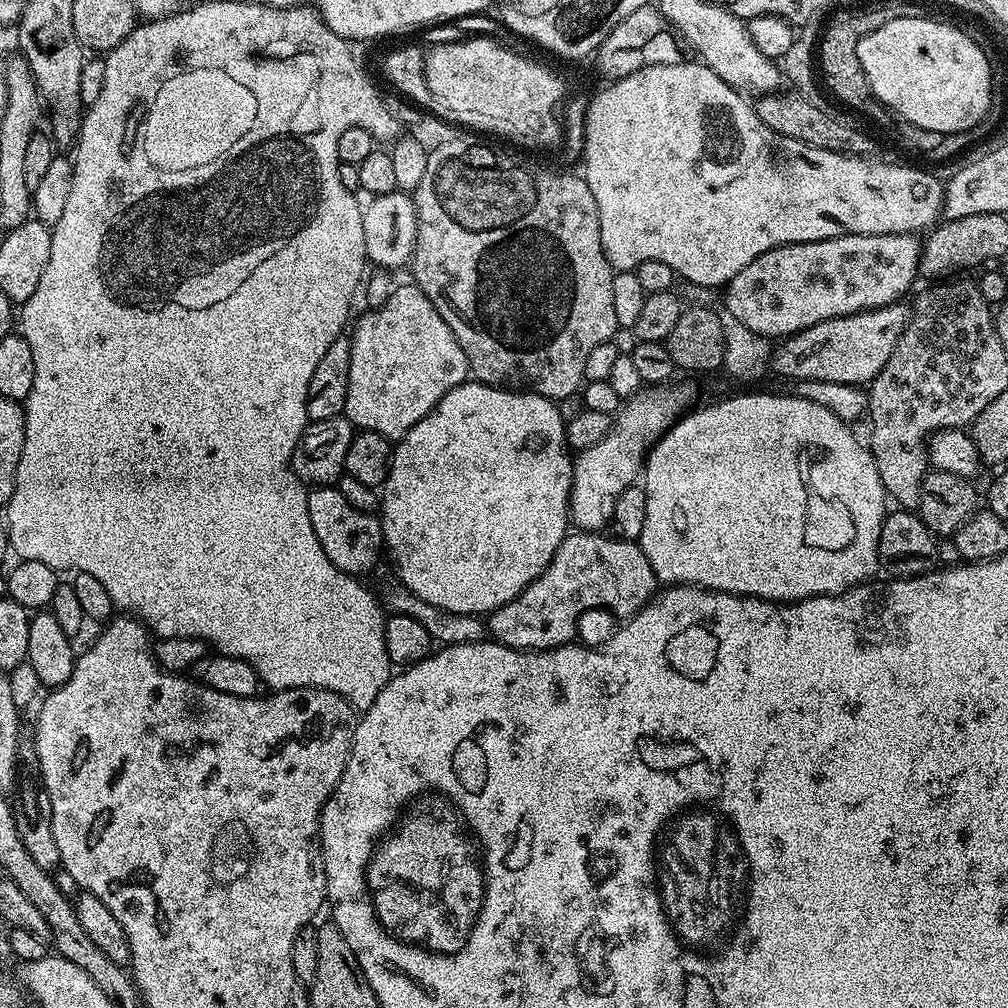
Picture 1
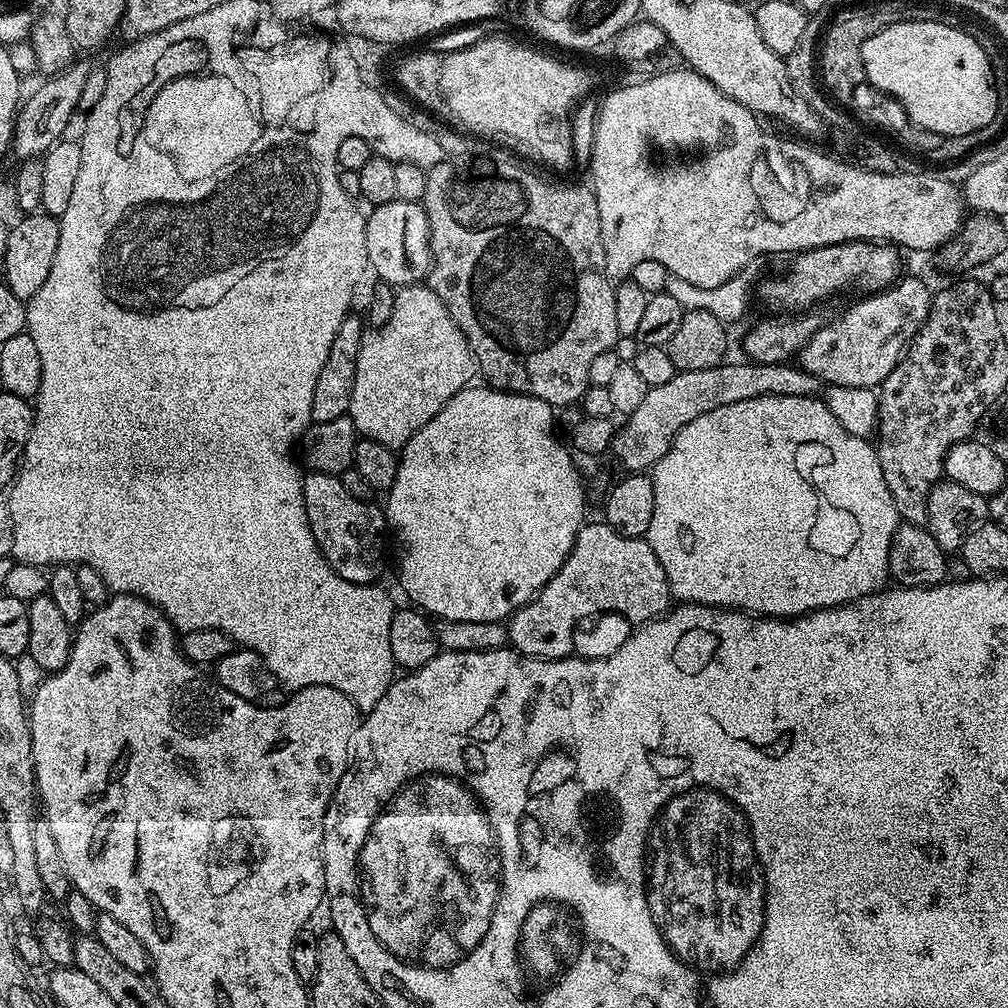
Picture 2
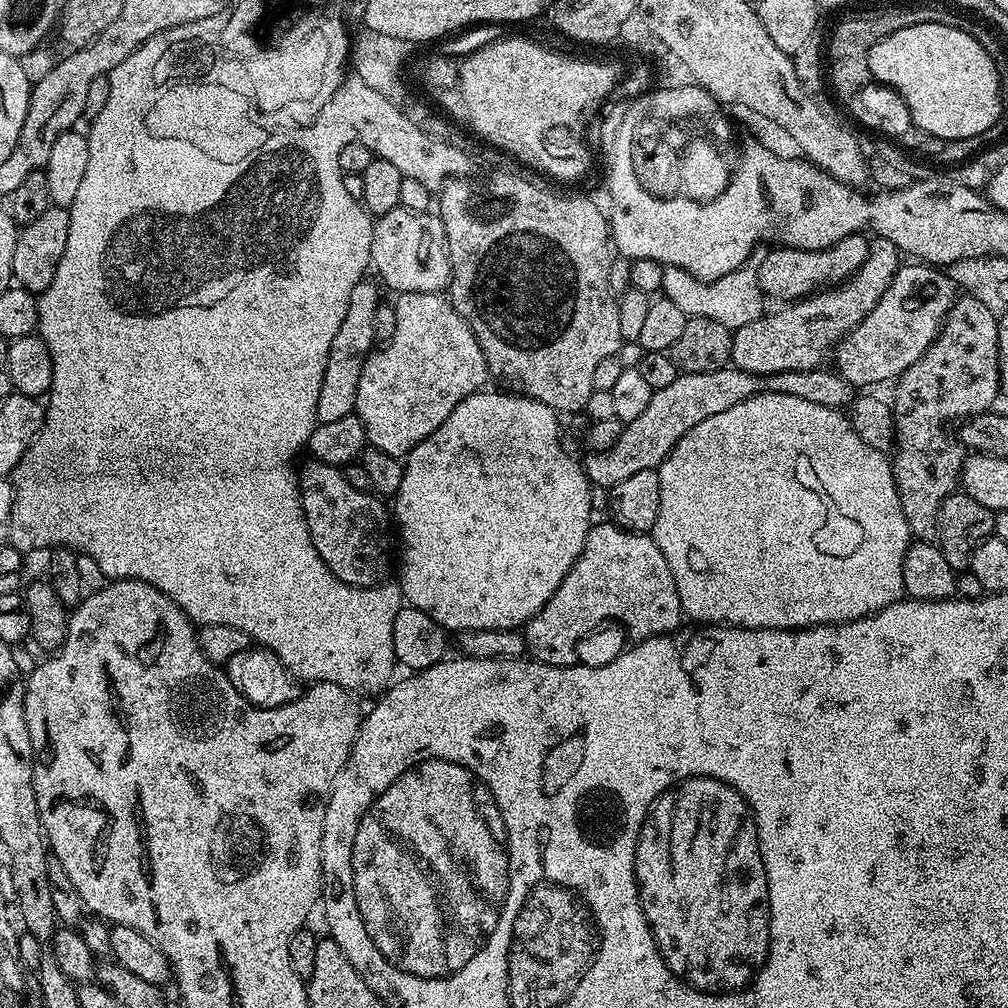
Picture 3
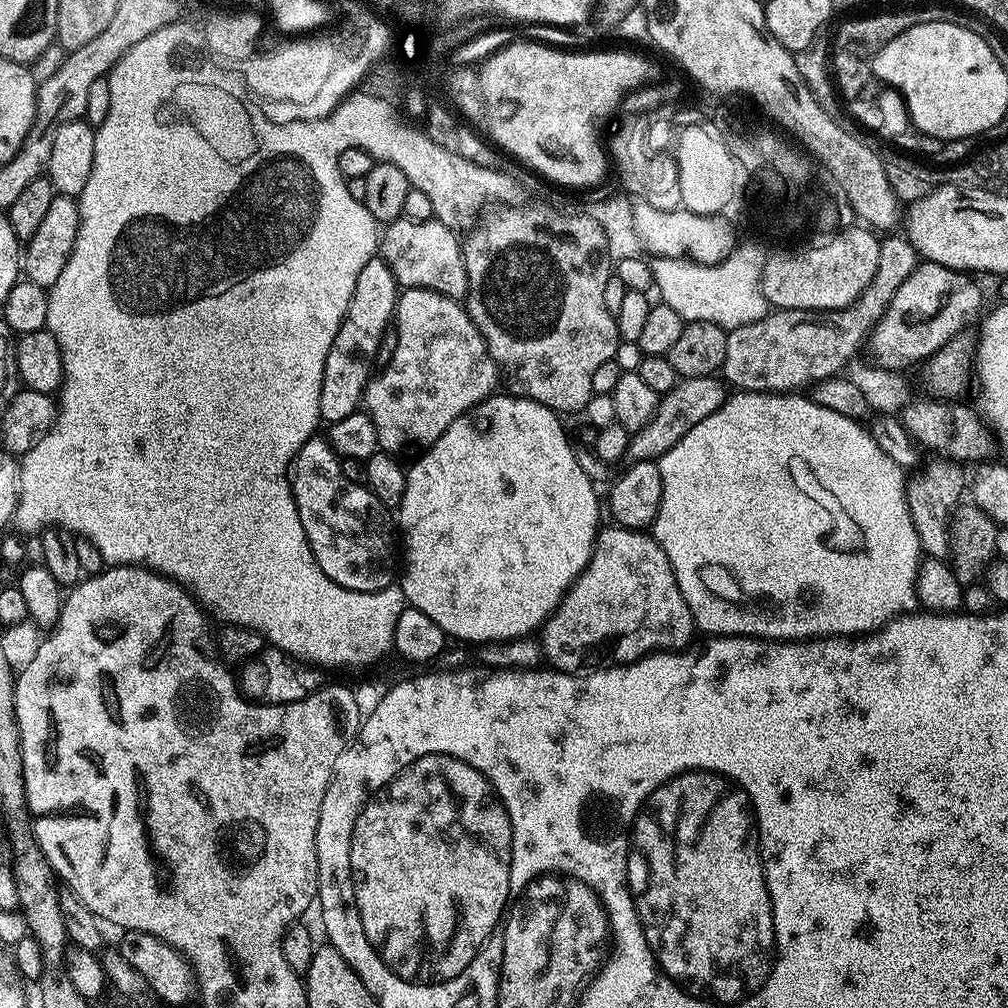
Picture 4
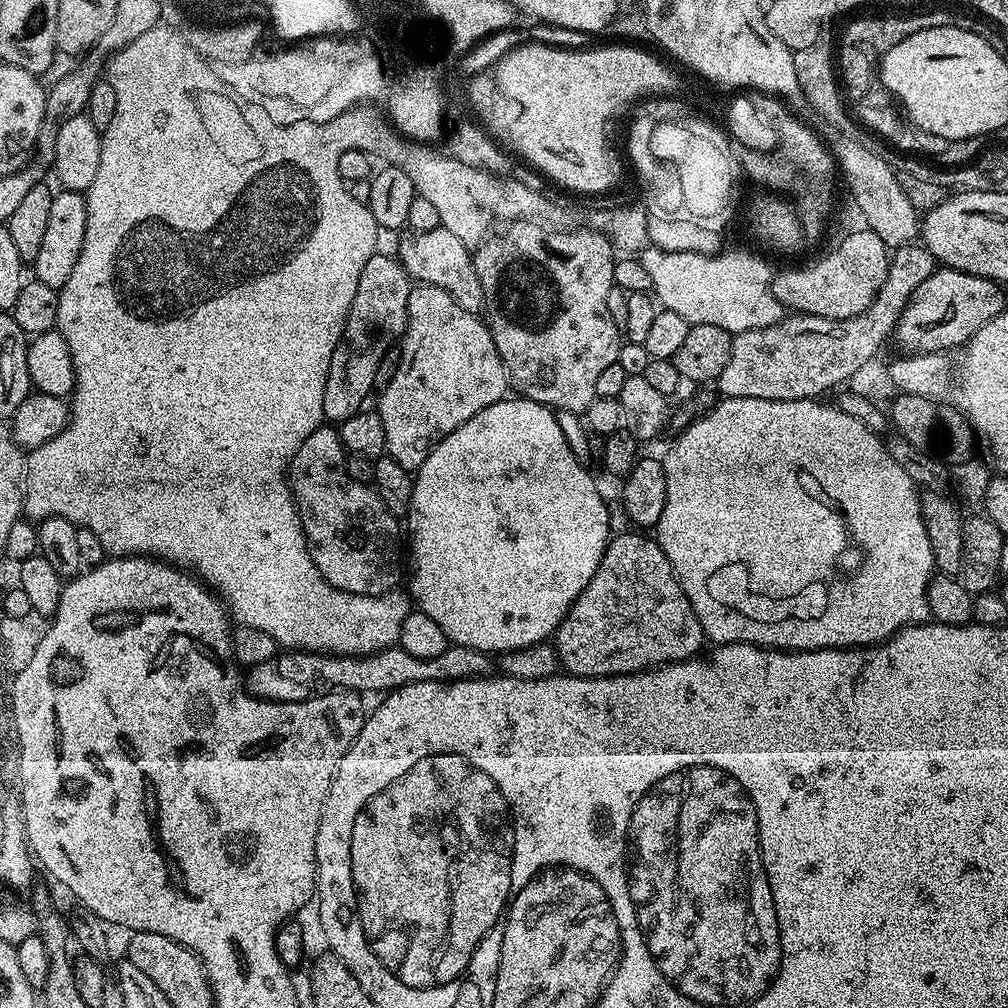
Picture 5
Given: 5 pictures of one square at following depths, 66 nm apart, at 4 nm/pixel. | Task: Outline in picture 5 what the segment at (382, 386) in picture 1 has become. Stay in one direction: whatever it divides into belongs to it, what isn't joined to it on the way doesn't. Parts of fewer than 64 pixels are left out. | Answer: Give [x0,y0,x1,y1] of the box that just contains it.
[374,283,510,473]

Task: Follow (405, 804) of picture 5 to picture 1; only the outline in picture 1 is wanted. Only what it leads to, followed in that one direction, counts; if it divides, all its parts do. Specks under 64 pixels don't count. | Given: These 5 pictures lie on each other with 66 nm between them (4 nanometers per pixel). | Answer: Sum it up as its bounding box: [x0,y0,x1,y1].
[368,794,485,954]

